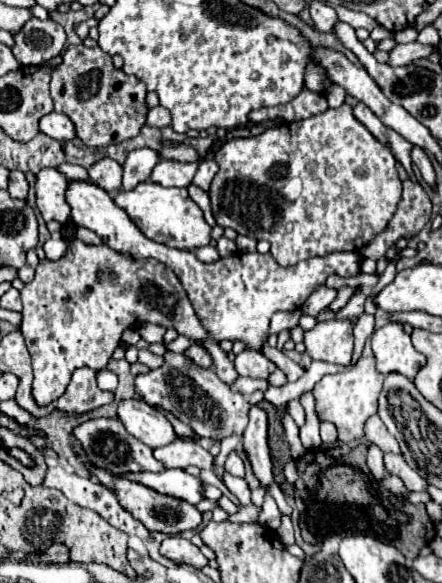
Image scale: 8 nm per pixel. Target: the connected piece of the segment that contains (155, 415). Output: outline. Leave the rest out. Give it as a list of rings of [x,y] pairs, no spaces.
[[[141,399],[119,401],[117,417],[133,437],[143,441],[151,449],[175,441],[175,431],[171,423]]]

